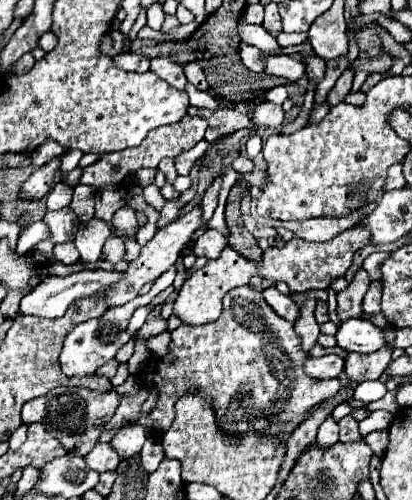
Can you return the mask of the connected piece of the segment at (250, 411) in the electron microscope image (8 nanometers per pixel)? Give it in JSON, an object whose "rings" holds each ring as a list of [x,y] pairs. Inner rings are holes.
{"rings":[[[238,286],[232,288],[224,296],[224,310],[218,320],[206,324],[206,326],[186,326],[180,324],[172,332],[172,340],[168,344],[170,356],[166,360],[148,360],[142,368],[142,384],[140,390],[134,396],[122,396],[120,404],[116,408],[116,414],[106,422],[106,430],[120,430],[128,424],[140,424],[144,426],[146,436],[152,434],[164,434],[170,424],[174,422],[174,404],[180,396],[188,392],[198,392],[204,398],[210,398],[212,410],[216,414],[216,422],[224,434],[250,434],[260,432],[264,436],[276,438],[278,442],[286,442],[288,434],[298,428],[298,424],[304,422],[308,410],[322,400],[336,396],[340,382],[338,378],[332,380],[316,380],[312,376],[306,376],[304,362],[308,360],[308,354],[300,346],[300,338],[294,332],[294,324],[286,322],[282,316],[274,314],[270,306],[266,304],[260,290],[252,286]],[[148,392],[158,392],[158,402],[150,412],[142,412],[142,402],[148,398]]]}

